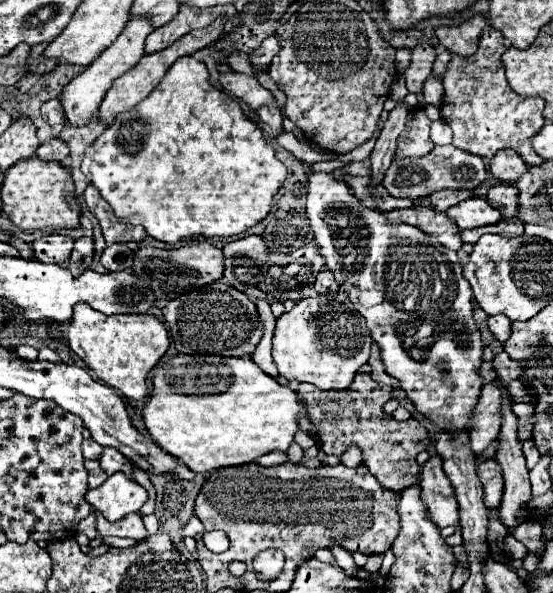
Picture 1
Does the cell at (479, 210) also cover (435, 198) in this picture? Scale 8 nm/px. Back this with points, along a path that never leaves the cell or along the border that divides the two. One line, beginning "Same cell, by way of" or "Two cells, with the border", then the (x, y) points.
Two cells, with the border (445, 213), (450, 207), (453, 207), (454, 205), (457, 205), (459, 202), (462, 202), (464, 199), (469, 199), (473, 196)

